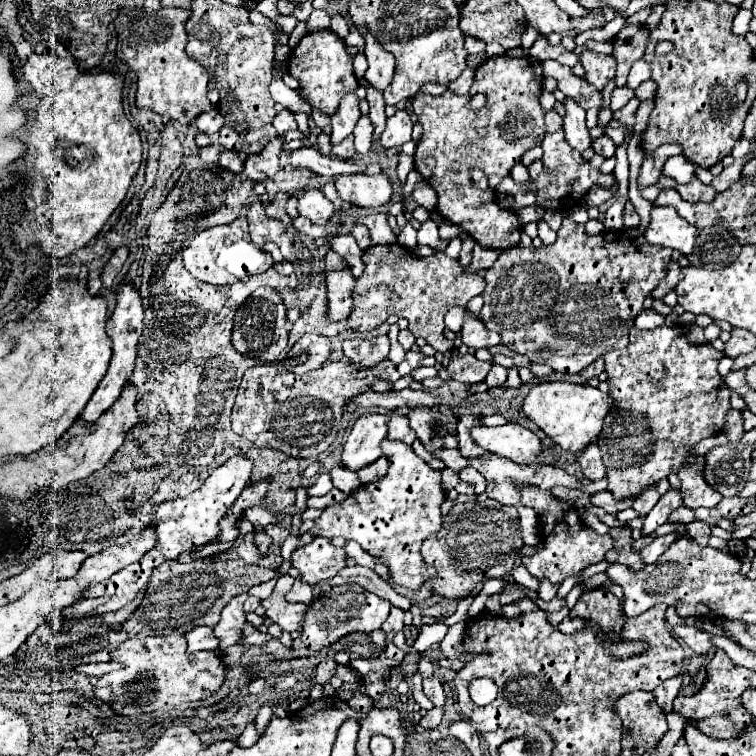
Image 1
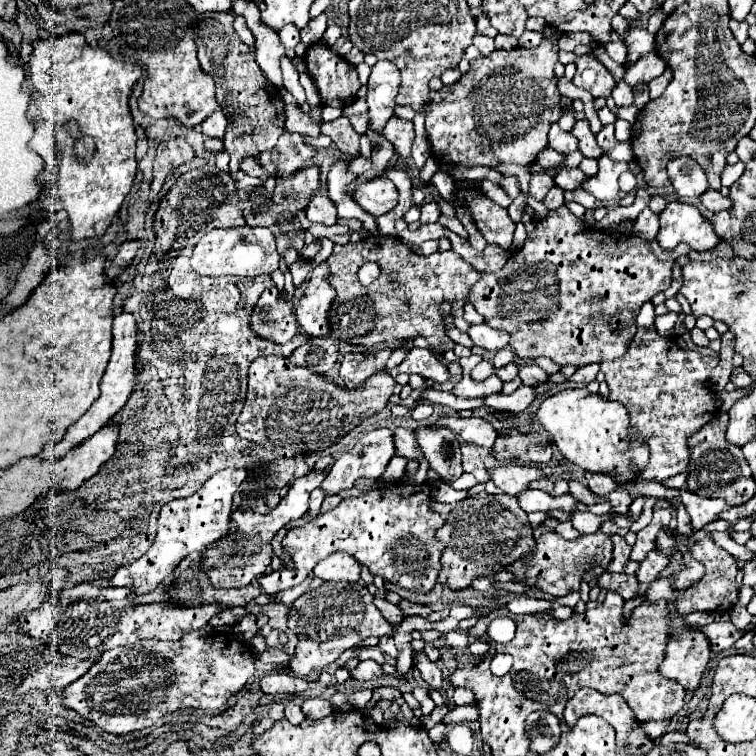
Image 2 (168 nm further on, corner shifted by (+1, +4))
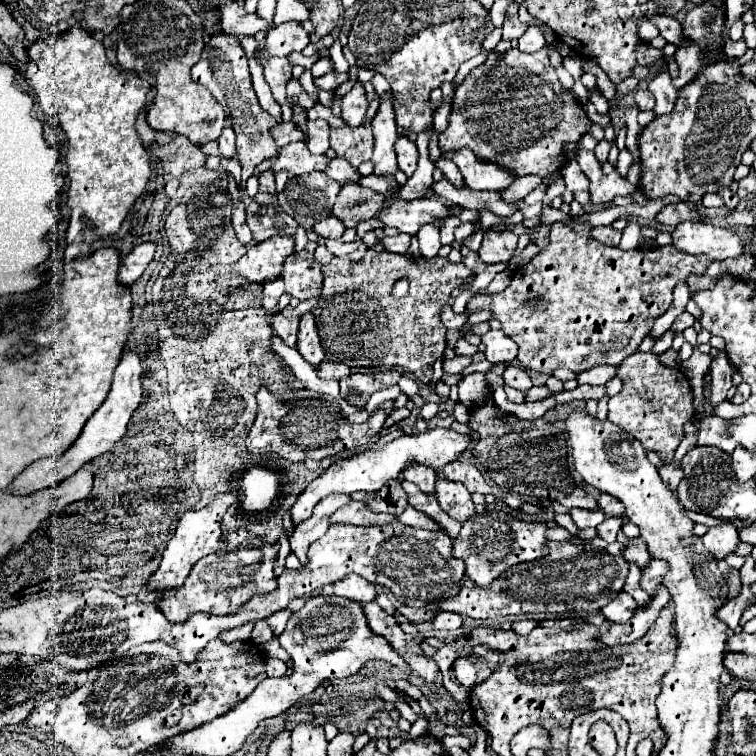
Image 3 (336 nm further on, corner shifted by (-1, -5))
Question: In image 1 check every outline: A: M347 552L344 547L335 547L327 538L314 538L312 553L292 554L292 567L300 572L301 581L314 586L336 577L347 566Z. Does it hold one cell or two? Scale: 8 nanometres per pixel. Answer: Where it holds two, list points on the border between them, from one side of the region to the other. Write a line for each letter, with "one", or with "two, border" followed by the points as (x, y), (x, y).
A: one

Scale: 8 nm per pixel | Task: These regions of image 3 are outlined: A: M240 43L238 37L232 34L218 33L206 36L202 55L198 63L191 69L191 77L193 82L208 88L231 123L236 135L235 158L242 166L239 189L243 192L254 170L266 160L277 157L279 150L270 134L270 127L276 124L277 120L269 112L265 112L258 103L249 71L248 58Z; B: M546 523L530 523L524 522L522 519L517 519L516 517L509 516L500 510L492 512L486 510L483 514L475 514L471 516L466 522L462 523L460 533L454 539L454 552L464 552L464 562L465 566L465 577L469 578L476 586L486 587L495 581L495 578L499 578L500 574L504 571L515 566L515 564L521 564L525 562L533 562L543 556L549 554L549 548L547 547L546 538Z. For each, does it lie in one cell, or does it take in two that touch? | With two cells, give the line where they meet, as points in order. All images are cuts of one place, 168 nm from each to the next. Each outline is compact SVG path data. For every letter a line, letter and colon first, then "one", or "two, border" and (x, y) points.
A: one
B: one

